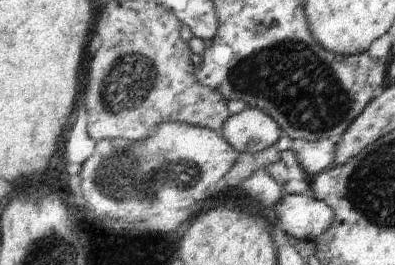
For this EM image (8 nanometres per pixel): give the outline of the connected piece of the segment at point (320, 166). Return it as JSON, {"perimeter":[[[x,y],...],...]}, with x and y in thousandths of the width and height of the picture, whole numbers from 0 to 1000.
{"perimeter":[[[835,517],[825,528],[770,540],[765,562],[747,574],[749,611],[777,664],[792,668],[841,626],[851,536],[851,517]]]}

